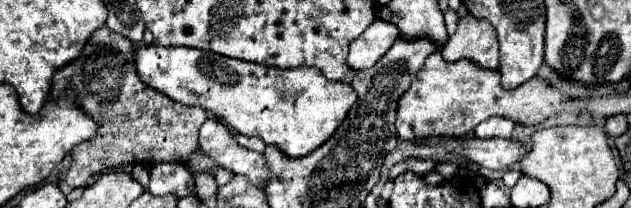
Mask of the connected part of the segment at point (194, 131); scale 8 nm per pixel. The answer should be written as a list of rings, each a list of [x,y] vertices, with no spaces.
[[[101,27],[87,41],[83,55],[59,69],[53,77],[51,99],[59,99],[65,91],[73,91],[79,99],[79,109],[99,125],[93,139],[75,145],[71,151],[73,161],[65,177],[69,187],[83,187],[103,169],[127,163],[187,163],[191,153],[199,149],[199,127],[209,119],[209,113],[201,107],[179,105],[163,93],[149,89],[149,85],[137,77],[133,47],[135,45],[119,33]]]

